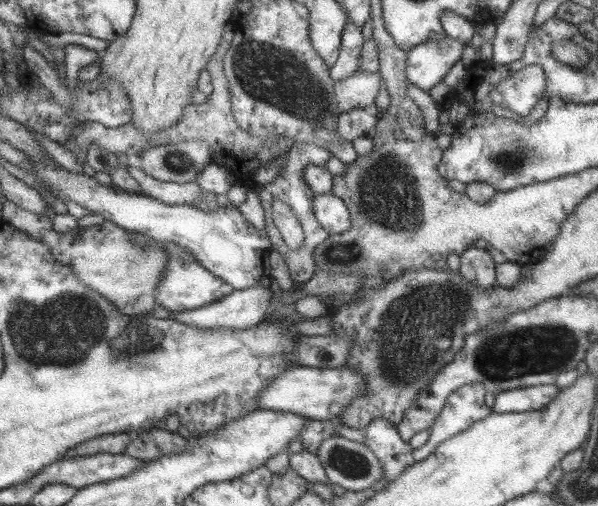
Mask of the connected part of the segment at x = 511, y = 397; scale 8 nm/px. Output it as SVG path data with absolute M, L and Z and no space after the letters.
M537 385L513 389L513 392L500 392L495 396L491 410L498 413L529 412L545 408L561 389L555 385Z

